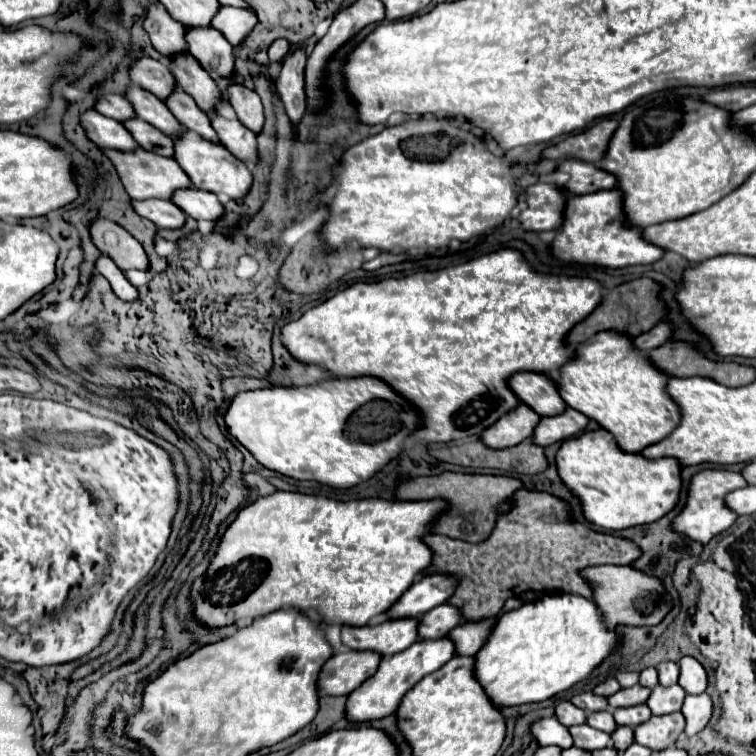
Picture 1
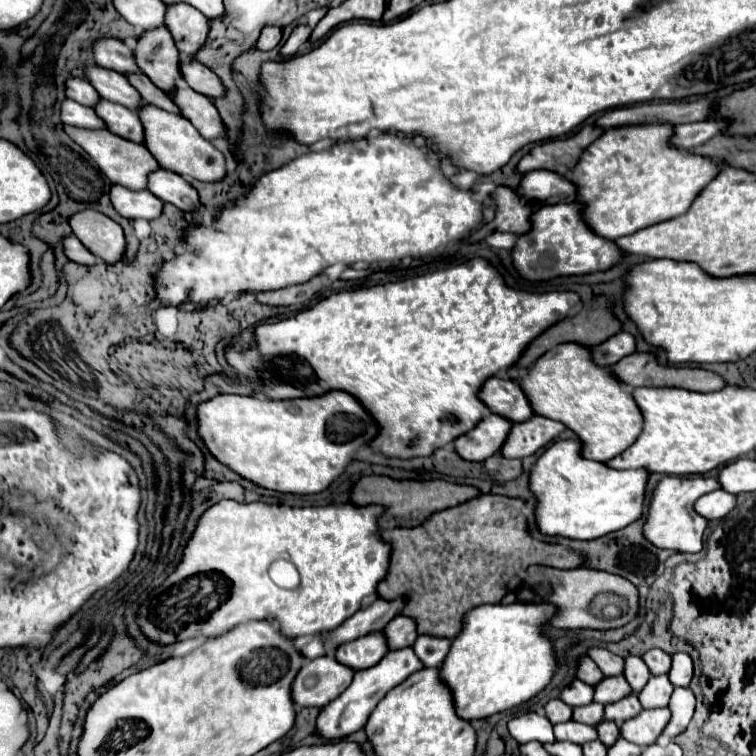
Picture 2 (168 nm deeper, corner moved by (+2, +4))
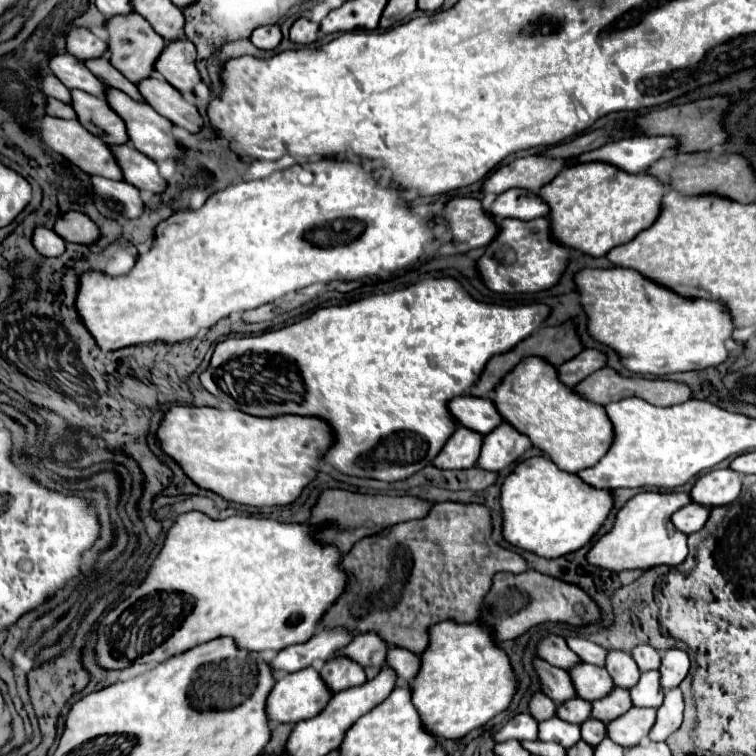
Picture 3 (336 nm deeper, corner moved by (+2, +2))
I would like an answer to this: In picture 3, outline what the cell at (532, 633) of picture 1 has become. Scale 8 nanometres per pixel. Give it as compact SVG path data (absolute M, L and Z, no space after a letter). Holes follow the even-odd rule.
M446 619L430 627L430 645L422 653L424 663L412 683L412 703L424 715L424 727L434 735L460 739L512 703L520 681L510 657L492 637L492 627L484 623L456 623L454 619Z

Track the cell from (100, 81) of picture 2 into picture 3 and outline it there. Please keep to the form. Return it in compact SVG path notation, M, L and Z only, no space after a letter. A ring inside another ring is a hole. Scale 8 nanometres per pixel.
M56 55L50 59L50 69L68 89L80 89L96 97L106 97L106 85L74 55Z

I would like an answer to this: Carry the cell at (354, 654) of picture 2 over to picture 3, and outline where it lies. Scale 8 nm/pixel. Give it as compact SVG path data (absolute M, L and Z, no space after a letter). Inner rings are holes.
M344 655L328 659L320 669L320 675L324 675L324 681L328 683L328 687L332 687L334 693L348 687L356 687L366 681L364 667Z

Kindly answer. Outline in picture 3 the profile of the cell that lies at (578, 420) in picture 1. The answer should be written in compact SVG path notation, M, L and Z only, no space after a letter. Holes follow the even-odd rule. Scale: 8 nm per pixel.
M504 423L496 427L496 431L486 435L484 453L480 453L478 467L486 467L488 471L502 471L508 465L512 465L518 457L522 457L524 451L530 447L532 447L532 441L528 435Z

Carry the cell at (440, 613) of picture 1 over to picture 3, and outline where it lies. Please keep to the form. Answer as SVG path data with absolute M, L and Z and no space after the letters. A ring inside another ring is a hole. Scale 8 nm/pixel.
M368 631L358 633L356 639L352 639L352 643L344 651L338 651L336 655L348 655L350 659L356 659L364 667L382 667L390 649L392 645L384 641L376 631Z

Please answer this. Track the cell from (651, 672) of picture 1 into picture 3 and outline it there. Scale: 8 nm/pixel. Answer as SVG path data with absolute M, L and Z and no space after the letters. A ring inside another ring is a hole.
M610 651L606 671L612 675L616 687L632 689L640 679L640 669L630 653L624 651Z

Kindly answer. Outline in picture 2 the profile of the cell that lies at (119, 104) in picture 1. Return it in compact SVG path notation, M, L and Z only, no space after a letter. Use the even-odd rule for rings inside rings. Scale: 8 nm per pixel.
M70 77L66 83L66 97L80 103L80 105L86 105L86 107L94 107L94 103L100 99L100 95L96 93L96 89L84 81L84 79L74 79Z

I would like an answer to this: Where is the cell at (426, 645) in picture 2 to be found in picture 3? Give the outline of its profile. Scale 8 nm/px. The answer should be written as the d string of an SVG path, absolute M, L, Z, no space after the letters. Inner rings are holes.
M394 647L394 651L388 651L386 663L392 663L396 667L396 673L400 675L400 683L412 683L420 671L420 655L412 653L404 647Z

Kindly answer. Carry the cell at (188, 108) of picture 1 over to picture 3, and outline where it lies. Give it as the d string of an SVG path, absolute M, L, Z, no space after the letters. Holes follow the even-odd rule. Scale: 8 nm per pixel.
M108 55L104 57L104 59L92 59L92 61L86 61L86 65L88 65L88 69L92 71L92 73L96 73L96 75L100 75L100 79L104 79L104 83L108 83L108 87L112 85L114 89L120 89L120 91L124 91L126 95L130 95L132 99L136 99L136 101L140 101L140 103L146 103L146 99L142 97L142 93L138 91L138 87L132 83L132 81L128 81L112 63L110 63L110 59L108 59Z

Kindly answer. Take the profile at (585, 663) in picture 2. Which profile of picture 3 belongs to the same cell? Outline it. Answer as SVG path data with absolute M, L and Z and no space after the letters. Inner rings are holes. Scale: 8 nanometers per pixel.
M548 635L540 641L538 645L538 655L540 659L544 657L544 661L552 663L554 667L560 667L560 669L570 669L578 663L582 663L582 659L566 645L566 641L558 635Z

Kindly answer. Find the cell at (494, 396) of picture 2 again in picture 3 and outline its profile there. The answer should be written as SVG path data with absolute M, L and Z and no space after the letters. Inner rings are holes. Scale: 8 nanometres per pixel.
M462 395L452 399L448 407L452 407L452 415L460 419L460 425L472 427L474 431L480 431L480 433L494 431L498 425L504 423L504 417L500 415L492 399Z

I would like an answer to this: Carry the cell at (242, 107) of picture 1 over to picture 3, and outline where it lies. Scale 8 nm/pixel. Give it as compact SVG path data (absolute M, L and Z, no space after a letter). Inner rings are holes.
M178 39L178 43L166 45L156 61L156 71L178 91L194 93L194 87L200 83L200 73L194 61L196 47L192 47L192 43L186 39Z

